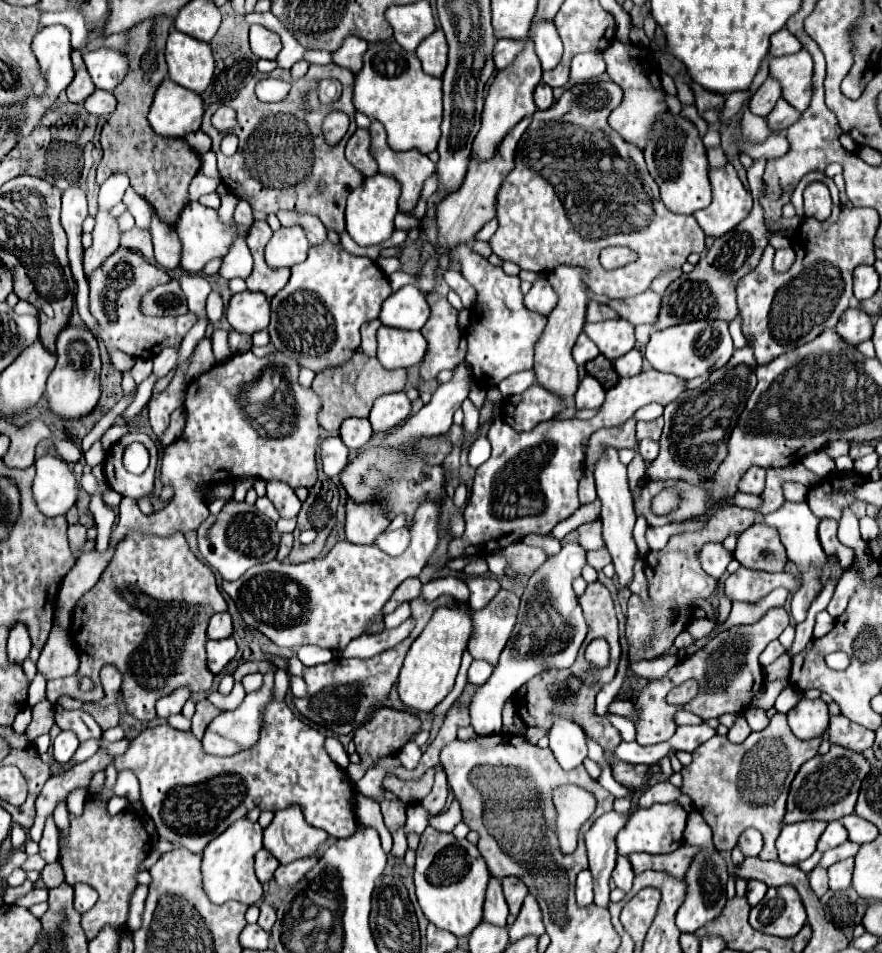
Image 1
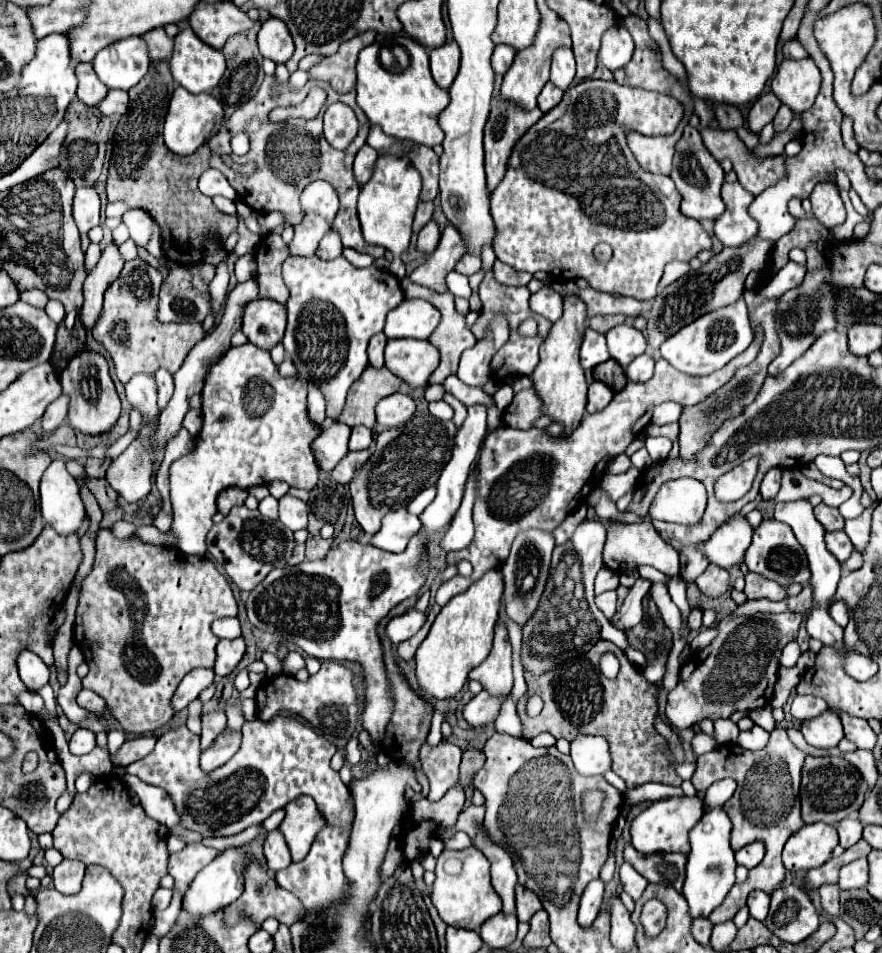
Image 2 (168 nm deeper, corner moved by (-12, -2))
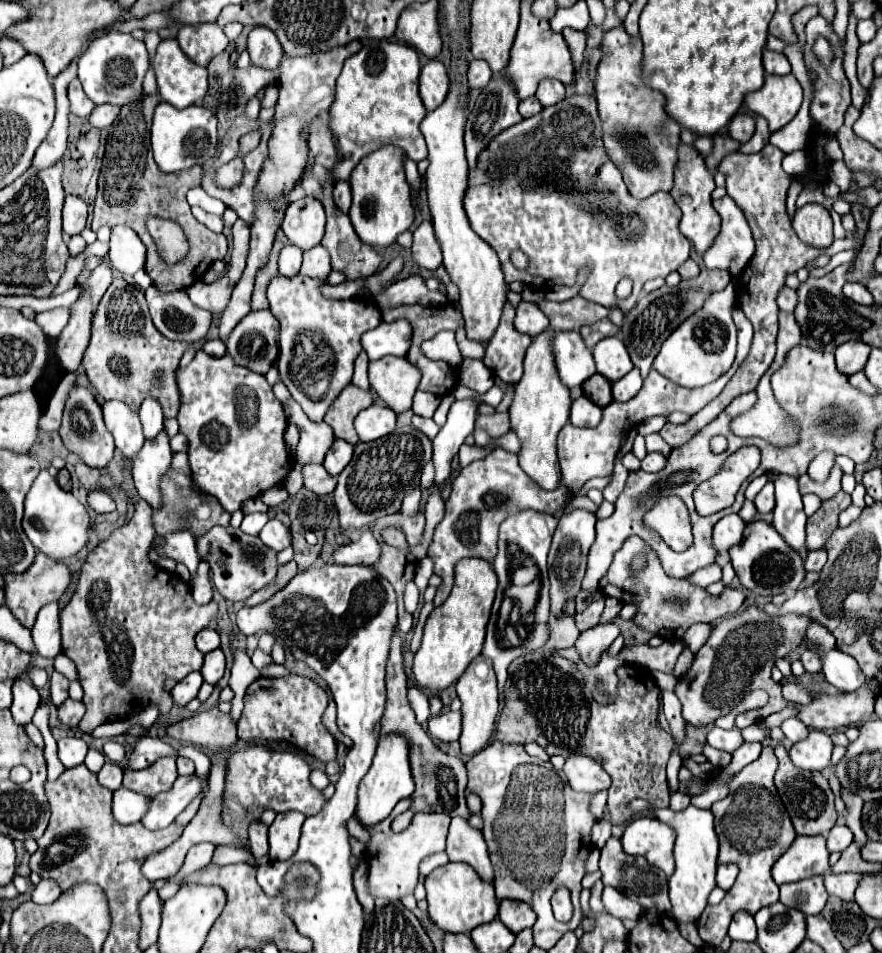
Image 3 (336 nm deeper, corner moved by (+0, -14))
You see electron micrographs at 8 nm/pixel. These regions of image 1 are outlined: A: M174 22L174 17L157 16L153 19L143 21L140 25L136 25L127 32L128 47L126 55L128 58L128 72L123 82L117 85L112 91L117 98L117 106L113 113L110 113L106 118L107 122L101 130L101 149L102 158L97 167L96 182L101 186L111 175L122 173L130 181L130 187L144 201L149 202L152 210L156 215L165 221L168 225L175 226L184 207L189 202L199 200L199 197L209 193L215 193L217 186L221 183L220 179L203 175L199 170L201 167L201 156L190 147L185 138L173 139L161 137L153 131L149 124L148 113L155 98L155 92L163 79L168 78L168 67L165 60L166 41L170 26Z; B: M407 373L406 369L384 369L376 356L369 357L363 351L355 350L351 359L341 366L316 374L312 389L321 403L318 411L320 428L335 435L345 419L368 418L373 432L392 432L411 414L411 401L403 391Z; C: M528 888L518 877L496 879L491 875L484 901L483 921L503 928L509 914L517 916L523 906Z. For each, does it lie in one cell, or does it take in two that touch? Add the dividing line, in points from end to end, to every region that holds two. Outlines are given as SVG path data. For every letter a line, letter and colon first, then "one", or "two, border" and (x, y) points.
A: two, border (199, 171), (192, 177), (187, 188), (187, 196), (190, 201)
B: two, border (402, 391), (398, 390), (381, 394), (372, 403), (368, 417)
C: two, border (500, 880), (504, 900), (510, 913)

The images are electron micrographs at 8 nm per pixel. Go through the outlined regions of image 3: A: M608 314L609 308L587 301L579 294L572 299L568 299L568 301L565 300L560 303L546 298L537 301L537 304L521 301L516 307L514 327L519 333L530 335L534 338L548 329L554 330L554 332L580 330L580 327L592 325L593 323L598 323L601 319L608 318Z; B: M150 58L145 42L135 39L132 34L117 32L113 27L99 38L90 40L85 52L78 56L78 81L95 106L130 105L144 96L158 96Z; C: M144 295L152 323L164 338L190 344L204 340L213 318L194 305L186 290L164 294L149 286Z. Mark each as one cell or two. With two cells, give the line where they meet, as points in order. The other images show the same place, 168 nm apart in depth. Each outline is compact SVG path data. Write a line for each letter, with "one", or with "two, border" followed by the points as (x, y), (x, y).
A: two, border (537, 304), (548, 319), (549, 328)
B: two, border (150, 68), (143, 77), (142, 89), (144, 95)
C: one

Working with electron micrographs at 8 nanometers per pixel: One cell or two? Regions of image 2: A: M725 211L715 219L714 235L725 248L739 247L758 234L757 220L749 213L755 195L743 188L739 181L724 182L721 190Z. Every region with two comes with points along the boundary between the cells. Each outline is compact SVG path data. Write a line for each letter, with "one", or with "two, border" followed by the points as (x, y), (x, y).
A: one

